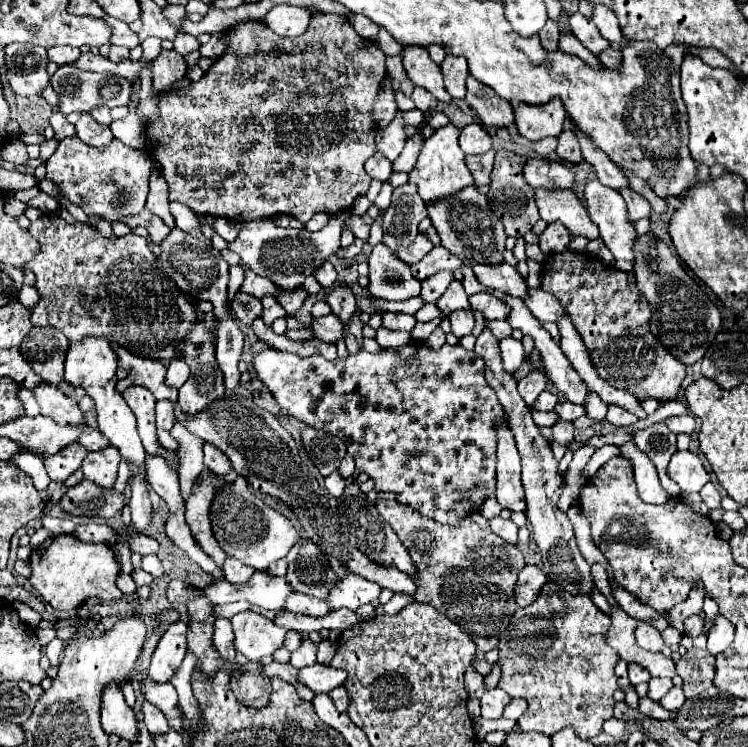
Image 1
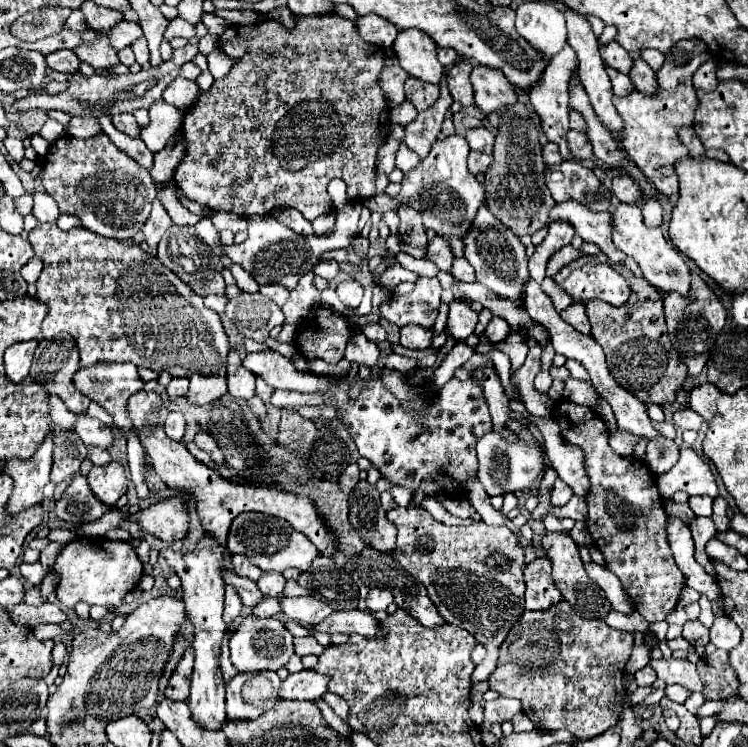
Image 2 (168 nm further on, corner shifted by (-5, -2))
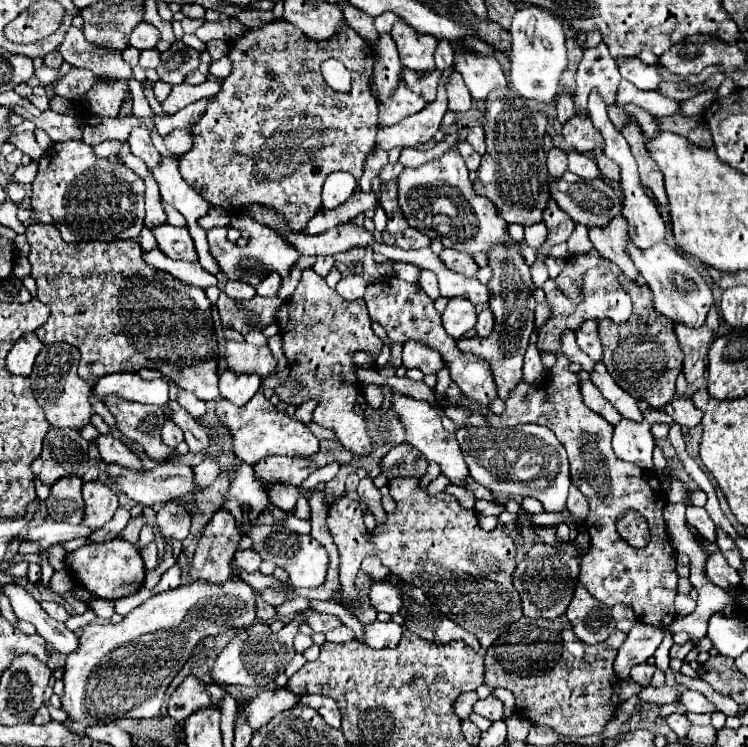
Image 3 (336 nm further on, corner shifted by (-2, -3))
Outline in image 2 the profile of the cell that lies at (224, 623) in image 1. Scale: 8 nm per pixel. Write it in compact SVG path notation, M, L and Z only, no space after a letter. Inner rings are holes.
M238 673L226 683L226 713L228 719L256 719L264 709L248 705L242 699L242 685L248 681L248 673Z

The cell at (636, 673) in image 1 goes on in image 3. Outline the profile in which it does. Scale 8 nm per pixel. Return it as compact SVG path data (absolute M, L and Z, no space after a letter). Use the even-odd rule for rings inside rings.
M645 662L645 664L639 664L639 666L635 666L635 668L631 670L631 680L635 680L635 682L641 684L641 686L649 686L653 672L655 672L655 666L651 666L651 664L647 664L647 662Z

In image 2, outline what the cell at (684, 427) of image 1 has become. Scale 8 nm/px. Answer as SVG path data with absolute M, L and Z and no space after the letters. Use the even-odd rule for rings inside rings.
M684 407L684 409L674 413L674 425L682 431L686 431L686 429L698 431L702 425L702 417L698 413L694 413L690 407Z

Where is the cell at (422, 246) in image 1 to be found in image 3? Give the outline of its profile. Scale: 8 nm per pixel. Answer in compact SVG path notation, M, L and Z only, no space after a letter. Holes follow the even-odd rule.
M445 248L439 256L441 256L441 260L445 262L445 266L449 270L459 272L459 274L463 274L467 278L475 278L477 276L479 266L475 264L475 260L473 260L471 254L467 254L467 252L455 252L455 250L447 250Z

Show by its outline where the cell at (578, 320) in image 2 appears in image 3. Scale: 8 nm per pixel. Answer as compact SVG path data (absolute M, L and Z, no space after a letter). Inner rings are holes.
M587 320L577 332L577 344L579 348L591 356L595 362L603 360L603 348L601 348L601 340L599 340L599 334L597 334L597 322L595 320Z

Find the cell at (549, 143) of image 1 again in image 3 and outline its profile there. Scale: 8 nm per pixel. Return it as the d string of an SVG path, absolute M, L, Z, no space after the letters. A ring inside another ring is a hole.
M551 148L547 154L547 168L553 178L561 178L567 172L567 154L561 148Z

